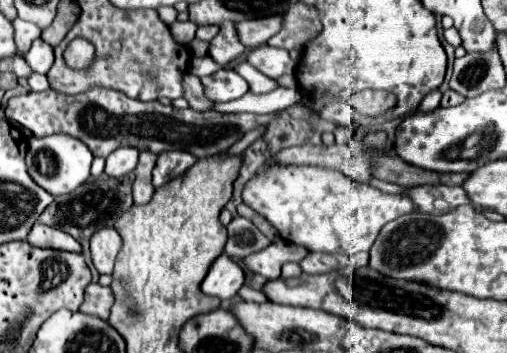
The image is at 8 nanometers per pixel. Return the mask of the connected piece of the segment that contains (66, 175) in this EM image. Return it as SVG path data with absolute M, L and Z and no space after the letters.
M58 133L58 135L46 135L46 137L30 137L28 139L28 151L26 151L26 169L28 175L48 193L66 195L80 187L90 177L90 165L92 165L92 153L90 149L76 137Z

